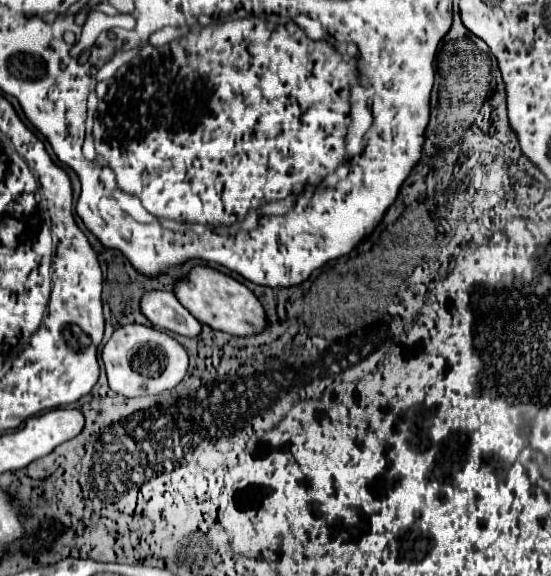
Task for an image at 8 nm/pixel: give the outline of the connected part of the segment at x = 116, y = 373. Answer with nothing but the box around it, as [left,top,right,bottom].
[103,324,189,396]

